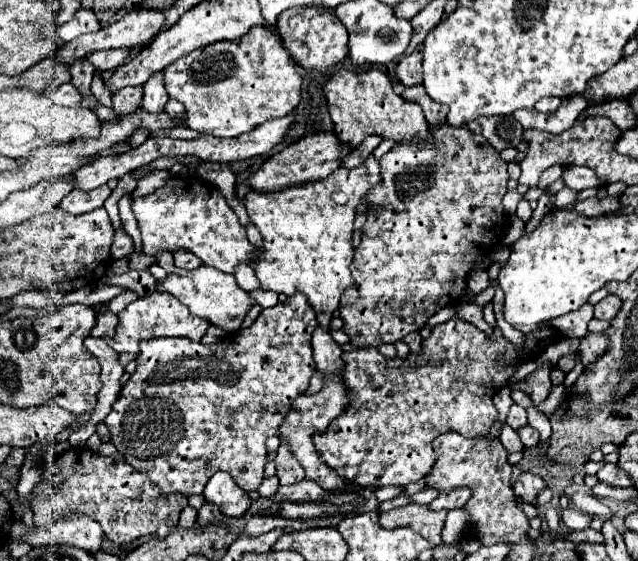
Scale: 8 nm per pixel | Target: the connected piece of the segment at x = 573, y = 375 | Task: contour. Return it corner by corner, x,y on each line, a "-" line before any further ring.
576,357
576,363
574,368
572,369
571,372
567,374
567,376
564,379
564,386
566,387
566,393
568,393
568,389
572,386
574,381
579,377
579,375
582,373
584,370
584,366
581,362
581,357

